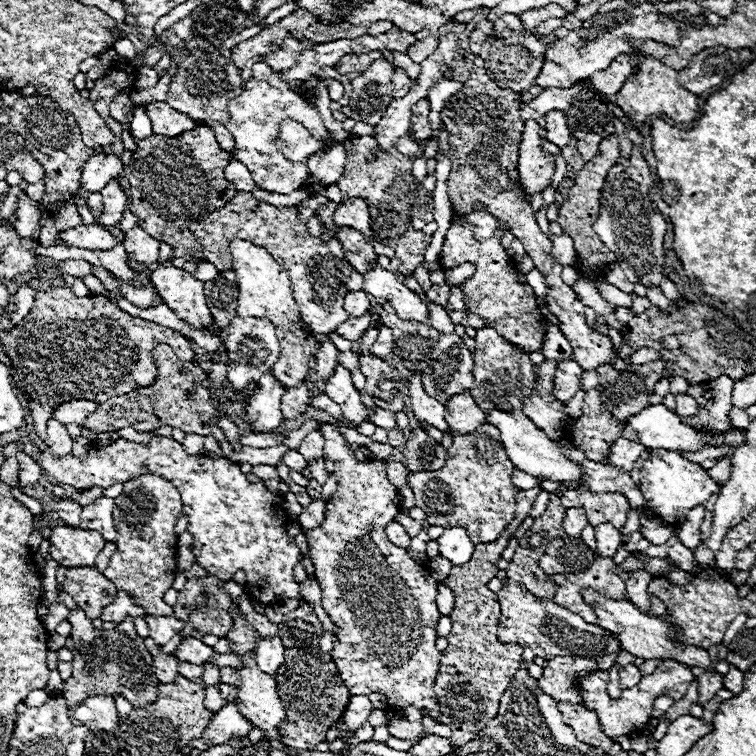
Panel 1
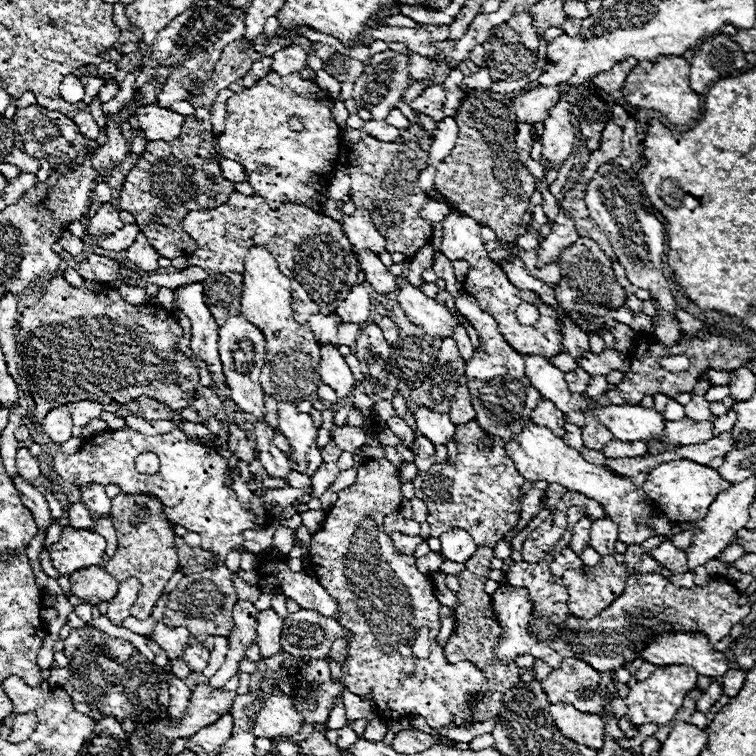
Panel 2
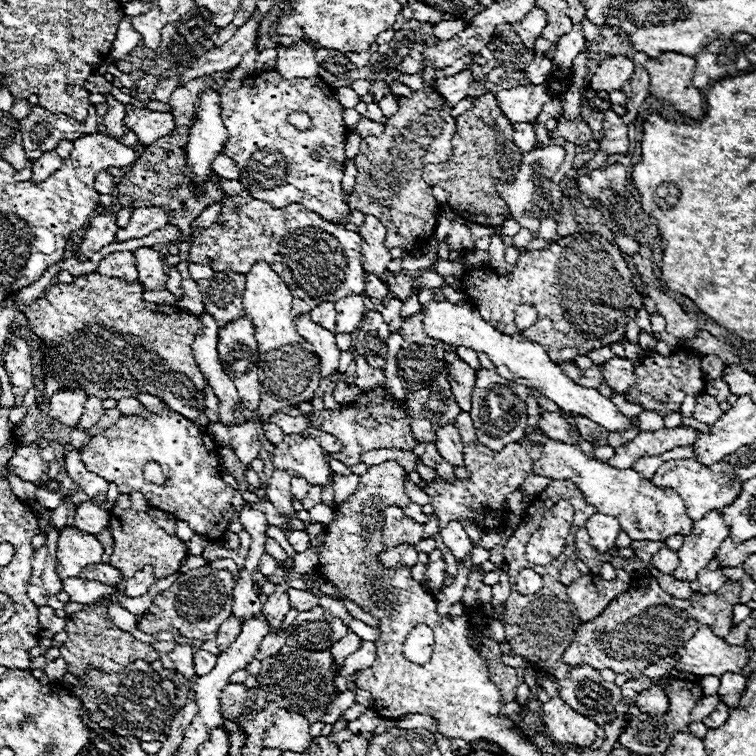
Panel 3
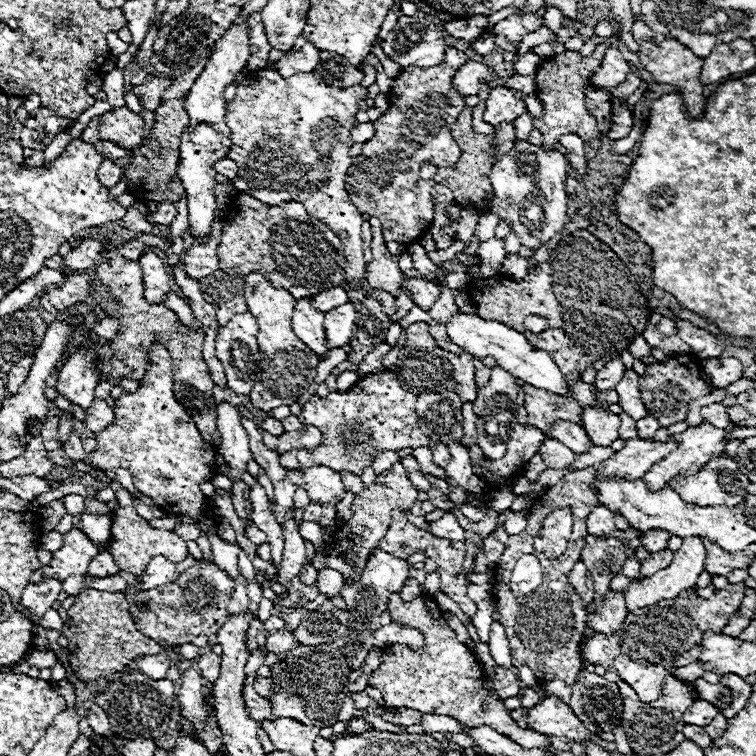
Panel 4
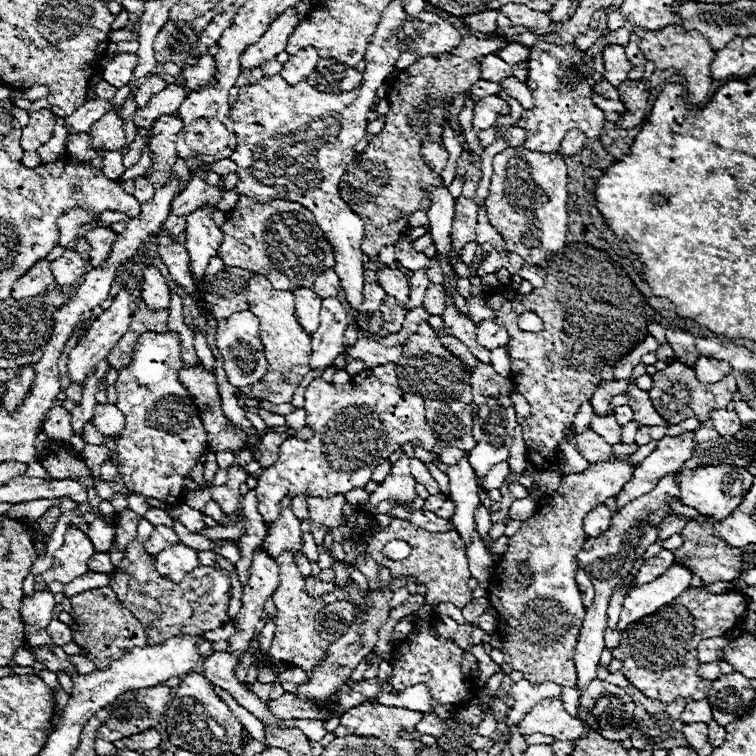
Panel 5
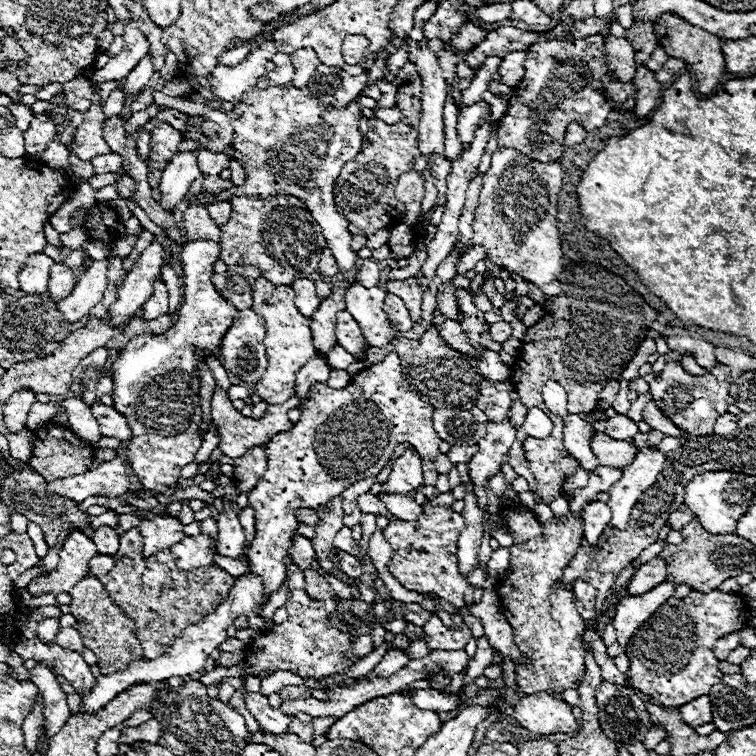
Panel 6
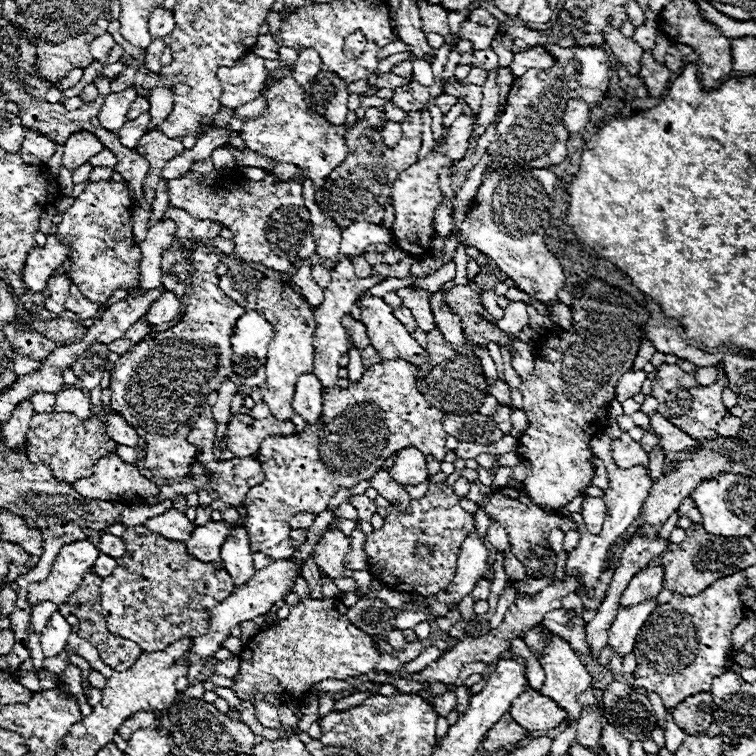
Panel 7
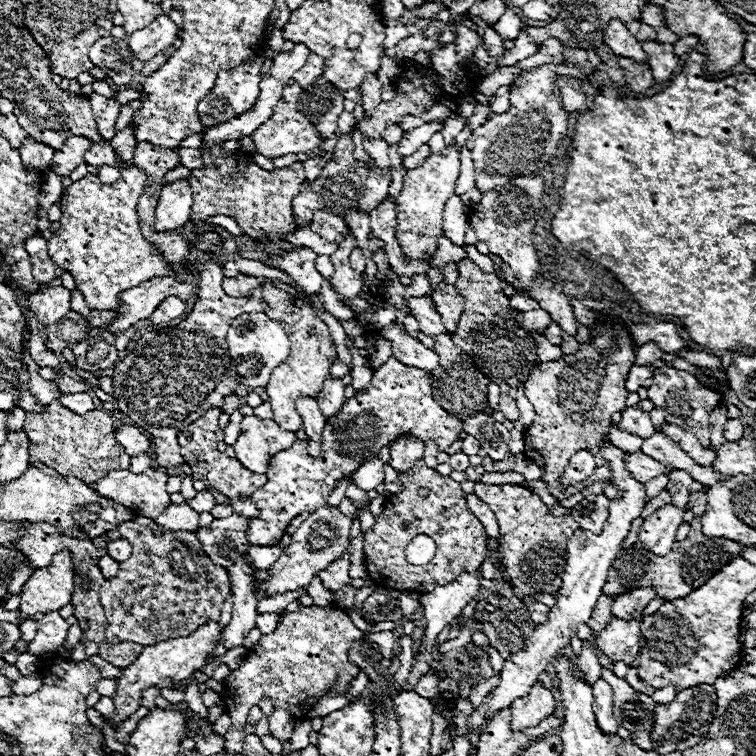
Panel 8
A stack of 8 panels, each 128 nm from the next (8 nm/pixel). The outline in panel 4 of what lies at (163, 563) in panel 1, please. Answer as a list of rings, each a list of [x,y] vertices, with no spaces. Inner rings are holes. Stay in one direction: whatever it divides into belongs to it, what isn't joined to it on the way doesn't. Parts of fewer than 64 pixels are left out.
[[[124,488],[116,490],[116,498],[118,498],[118,508],[112,514],[112,536],[108,542],[108,552],[112,554],[112,558],[116,560],[116,564],[122,572],[142,574],[146,570],[150,558],[154,558],[158,554],[162,554],[164,558],[168,558],[170,562],[176,562],[176,564],[186,560],[186,556],[188,556],[186,542],[178,534],[174,534],[170,530],[152,528],[148,524],[148,520],[138,516],[138,512],[132,506],[132,496],[128,490],[124,490]]]

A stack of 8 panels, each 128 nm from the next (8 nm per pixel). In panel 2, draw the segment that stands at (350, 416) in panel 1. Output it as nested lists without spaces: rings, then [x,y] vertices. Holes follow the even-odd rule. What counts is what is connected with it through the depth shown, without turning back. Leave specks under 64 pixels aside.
[[[322,346],[320,348],[322,360],[318,364],[318,374],[324,384],[328,384],[338,398],[348,398],[350,390],[354,386],[354,376],[350,368],[346,366],[344,358],[340,356],[338,348],[332,346]],[[392,416],[390,420],[388,420],[388,424],[390,424],[390,430],[408,446],[412,440],[414,440],[414,432],[412,432],[412,428],[404,422],[404,420],[400,420],[400,418],[396,418],[396,416]]]

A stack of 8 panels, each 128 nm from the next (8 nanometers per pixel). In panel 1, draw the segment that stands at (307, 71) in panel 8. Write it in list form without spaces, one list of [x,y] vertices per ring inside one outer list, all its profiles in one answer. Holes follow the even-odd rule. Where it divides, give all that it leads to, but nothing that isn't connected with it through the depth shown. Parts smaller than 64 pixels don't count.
[[[286,38],[284,44],[280,46],[280,50],[264,56],[263,61],[268,64],[270,68],[274,68],[276,72],[280,72],[280,70],[284,70],[284,68],[292,68],[303,50],[304,47],[298,40],[292,40],[292,38],[288,40],[288,38]]]

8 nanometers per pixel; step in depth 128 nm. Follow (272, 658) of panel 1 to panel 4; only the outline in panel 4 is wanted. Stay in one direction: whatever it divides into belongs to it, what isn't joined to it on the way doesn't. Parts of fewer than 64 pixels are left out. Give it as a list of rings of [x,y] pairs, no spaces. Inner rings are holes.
[[[294,508],[286,512],[284,524],[282,524],[282,534],[284,534],[284,556],[278,566],[278,582],[282,586],[290,586],[292,580],[300,574],[302,566],[306,564],[304,538],[298,532]]]

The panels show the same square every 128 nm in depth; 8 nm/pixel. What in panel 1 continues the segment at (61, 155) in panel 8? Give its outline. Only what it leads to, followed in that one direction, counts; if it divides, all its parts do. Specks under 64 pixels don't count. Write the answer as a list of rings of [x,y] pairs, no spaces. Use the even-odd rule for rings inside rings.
[[[148,102],[146,104],[146,114],[152,122],[154,134],[164,134],[164,136],[178,136],[186,130],[192,130],[196,124],[190,120],[186,114],[170,108],[166,102]]]

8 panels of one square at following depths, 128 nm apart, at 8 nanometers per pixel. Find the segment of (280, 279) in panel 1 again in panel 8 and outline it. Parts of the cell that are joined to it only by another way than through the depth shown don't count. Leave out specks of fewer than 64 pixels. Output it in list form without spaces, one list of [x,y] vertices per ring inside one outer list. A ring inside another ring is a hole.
[[[264,284],[262,300],[266,302],[266,310],[264,310],[266,316],[270,316],[278,324],[282,324],[282,328],[286,330],[286,334],[290,338],[290,356],[286,358],[286,362],[282,362],[280,366],[274,368],[270,382],[266,386],[266,392],[270,398],[268,402],[272,404],[274,420],[280,424],[280,428],[290,428],[290,432],[296,432],[298,428],[302,428],[302,418],[296,412],[296,400],[298,400],[298,396],[314,396],[316,398],[316,394],[320,392],[322,380],[328,374],[332,362],[336,360],[334,342],[330,338],[328,326],[310,310],[310,306],[296,300],[288,292],[276,288],[274,284]]]

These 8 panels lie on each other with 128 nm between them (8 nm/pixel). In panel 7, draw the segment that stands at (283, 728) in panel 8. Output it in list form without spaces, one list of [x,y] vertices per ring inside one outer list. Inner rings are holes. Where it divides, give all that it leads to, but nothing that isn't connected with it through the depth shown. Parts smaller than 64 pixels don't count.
[[[256,700],[254,710],[256,710],[256,718],[262,726],[280,728],[280,714],[278,714],[276,706],[270,706],[266,700]]]

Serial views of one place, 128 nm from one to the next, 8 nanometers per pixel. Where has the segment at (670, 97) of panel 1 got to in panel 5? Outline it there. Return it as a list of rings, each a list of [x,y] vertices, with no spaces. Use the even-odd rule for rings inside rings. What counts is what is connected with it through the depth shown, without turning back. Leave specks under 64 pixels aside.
[[[664,26],[660,30],[640,30],[640,52],[644,54],[646,60],[654,62],[656,70],[666,70],[674,68],[676,74],[686,78],[688,86],[688,100],[692,104],[700,104],[708,98],[708,88],[712,84],[710,80],[710,64],[714,60],[714,50],[710,48],[708,40],[700,32],[688,32],[684,34],[680,26]]]

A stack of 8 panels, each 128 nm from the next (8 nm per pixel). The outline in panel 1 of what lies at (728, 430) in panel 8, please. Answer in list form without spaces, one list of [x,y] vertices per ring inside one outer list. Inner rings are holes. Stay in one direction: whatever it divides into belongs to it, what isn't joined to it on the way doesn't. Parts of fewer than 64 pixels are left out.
[[[688,394],[676,396],[676,412],[680,416],[694,416],[698,412],[698,408],[700,406],[698,406],[698,402],[692,396],[688,396]]]

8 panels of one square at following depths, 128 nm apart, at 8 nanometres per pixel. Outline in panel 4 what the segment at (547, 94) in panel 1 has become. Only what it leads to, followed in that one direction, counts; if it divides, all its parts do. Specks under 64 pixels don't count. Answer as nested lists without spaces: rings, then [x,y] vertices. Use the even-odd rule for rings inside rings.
[[[506,86],[492,88],[490,98],[486,100],[484,120],[492,126],[498,126],[502,122],[514,122],[520,114],[526,112],[524,98],[526,96],[522,92],[514,92]]]

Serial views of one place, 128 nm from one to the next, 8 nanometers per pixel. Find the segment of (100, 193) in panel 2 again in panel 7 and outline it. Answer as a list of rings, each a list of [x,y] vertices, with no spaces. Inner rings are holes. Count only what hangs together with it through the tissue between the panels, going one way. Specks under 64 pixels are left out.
[[[106,148],[106,152],[98,152],[96,156],[92,156],[90,164],[92,164],[94,168],[102,168],[102,166],[114,168],[114,166],[116,166],[116,156]]]

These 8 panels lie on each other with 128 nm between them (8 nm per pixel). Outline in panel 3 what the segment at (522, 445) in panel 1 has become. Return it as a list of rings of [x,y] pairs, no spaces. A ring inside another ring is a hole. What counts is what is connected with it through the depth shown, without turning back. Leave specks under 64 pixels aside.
[[[536,430],[532,434],[532,446],[538,444],[542,446],[542,456],[532,462],[532,472],[550,480],[572,480],[586,496],[586,500],[596,506],[598,512],[610,512],[610,516],[618,516],[622,530],[632,540],[666,540],[672,534],[690,534],[692,520],[686,516],[686,506],[676,492],[656,488],[650,480],[644,480],[630,468],[620,470],[592,460],[584,452],[580,452],[578,446],[548,438],[544,430]]]

